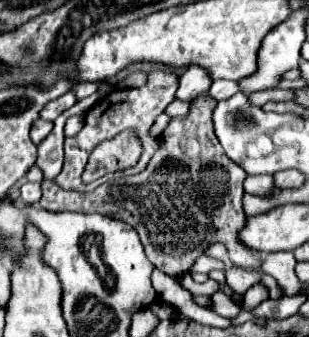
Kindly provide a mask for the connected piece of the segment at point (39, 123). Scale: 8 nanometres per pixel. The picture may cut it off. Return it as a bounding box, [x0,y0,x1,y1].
[32,119,52,145]

